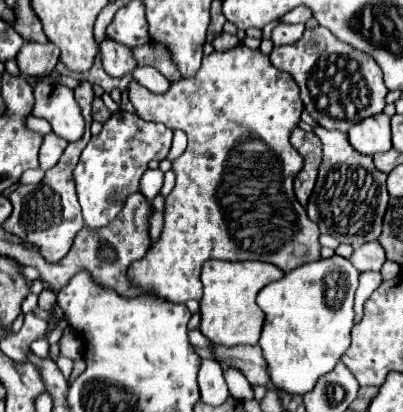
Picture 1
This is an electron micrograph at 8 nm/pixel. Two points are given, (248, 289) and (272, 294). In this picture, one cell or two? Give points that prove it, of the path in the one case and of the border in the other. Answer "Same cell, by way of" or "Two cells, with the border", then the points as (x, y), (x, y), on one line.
Two cells, with the border (258, 345), (265, 318), (265, 315), (261, 313), (261, 308), (257, 307), (258, 294), (268, 284), (281, 280), (285, 273)

